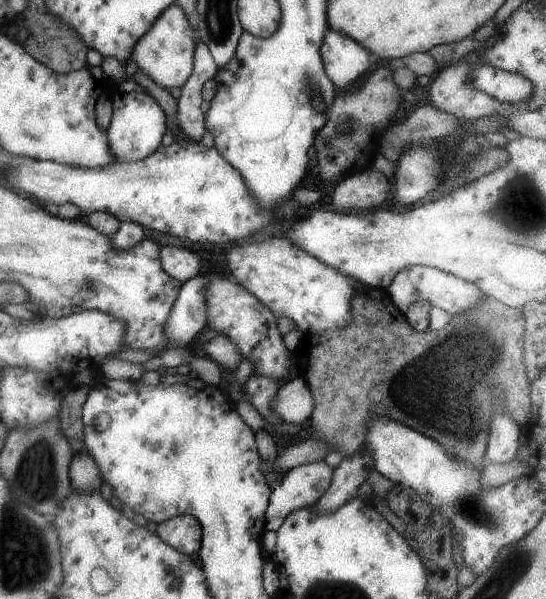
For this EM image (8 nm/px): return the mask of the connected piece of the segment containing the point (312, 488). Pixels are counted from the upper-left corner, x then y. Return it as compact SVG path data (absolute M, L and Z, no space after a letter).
M323 460L308 463L306 465L298 465L283 475L280 482L276 484L267 502L264 513L263 530L274 531L280 527L280 523L288 517L288 513L296 511L298 507L310 507L324 494L331 483L333 468L327 465Z

